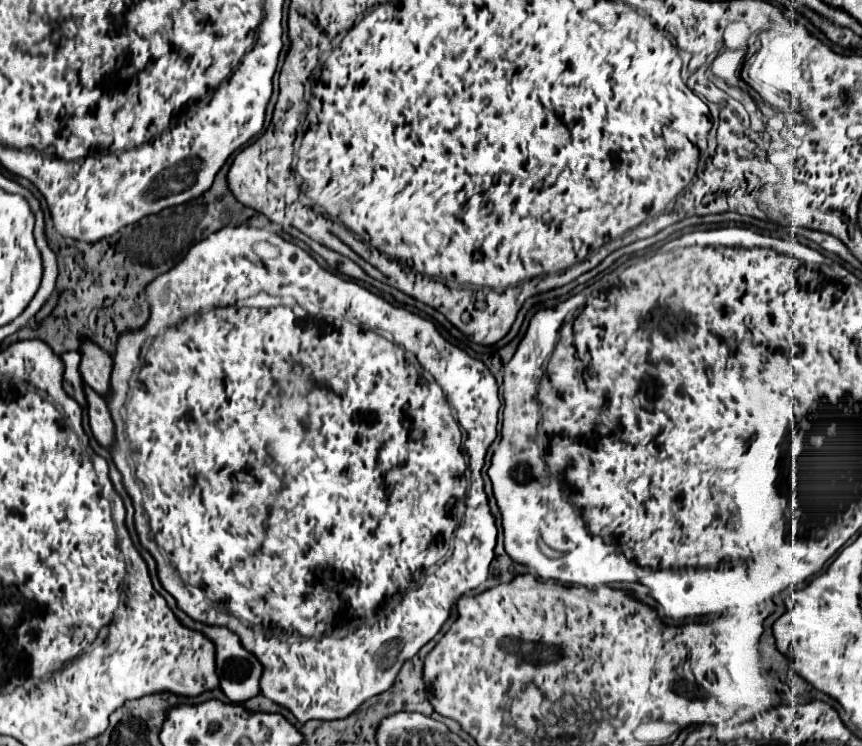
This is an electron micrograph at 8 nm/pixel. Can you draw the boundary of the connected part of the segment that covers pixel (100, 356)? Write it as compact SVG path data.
M82 340L80 348L82 360L80 360L80 376L82 380L94 388L100 396L106 396L110 390L110 368L112 368L112 358L108 352L104 352L96 342Z

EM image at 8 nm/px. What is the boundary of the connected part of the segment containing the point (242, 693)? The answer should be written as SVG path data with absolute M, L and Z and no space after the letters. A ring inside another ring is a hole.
M192 622L192 624L184 624L184 626L190 630L196 630L196 632L202 632L208 640L214 642L214 646L216 646L216 674L220 678L220 688L232 704L242 704L248 698L258 696L258 680L262 674L262 666L258 664L258 660L254 660L254 656L250 656L250 652L246 652L242 648L242 644L238 644L238 636L230 634L228 628L206 626L200 622Z

